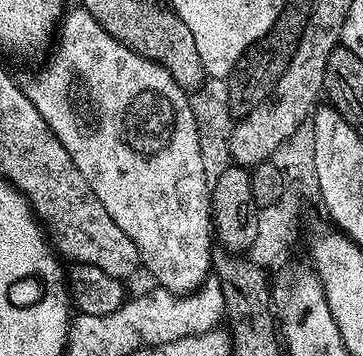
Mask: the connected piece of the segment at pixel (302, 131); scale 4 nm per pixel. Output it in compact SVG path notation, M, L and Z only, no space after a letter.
M306 121L301 123L297 128L296 133L292 134L288 141L282 144L274 152L272 163L276 165L284 176L285 188L284 195L280 198L279 203L273 203L272 206L259 209L256 241L250 247L248 258L260 268L269 268L272 264L281 261L287 254L285 254L294 238L294 226L300 216L304 200L311 194L311 196L318 195L319 180L316 178L316 162L315 162L315 130L313 121Z

